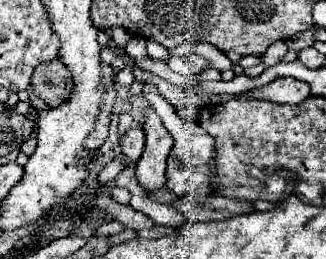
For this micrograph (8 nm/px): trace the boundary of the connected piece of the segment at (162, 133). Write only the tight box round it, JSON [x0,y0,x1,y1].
[135,106,173,192]

